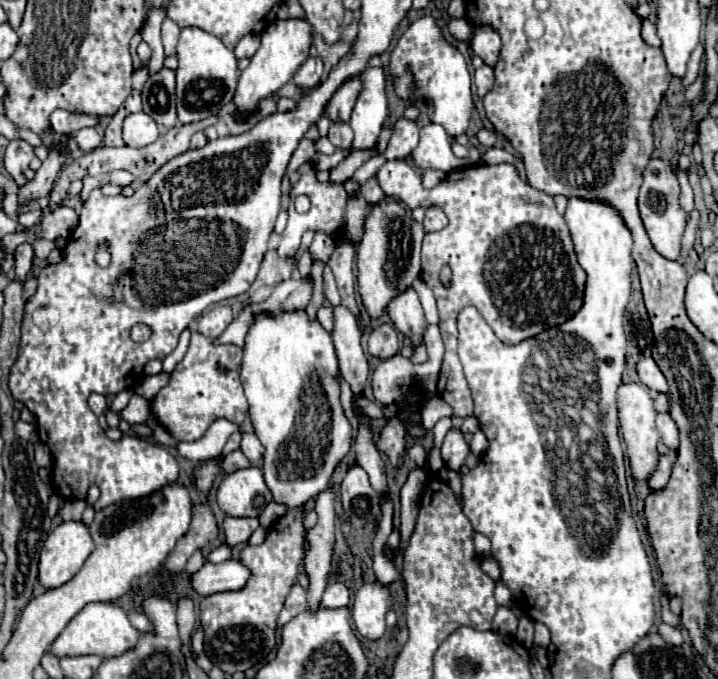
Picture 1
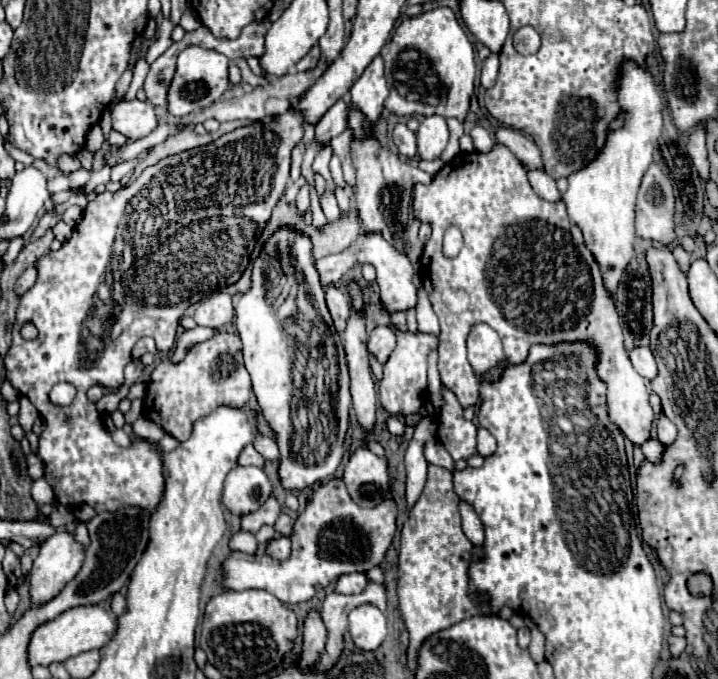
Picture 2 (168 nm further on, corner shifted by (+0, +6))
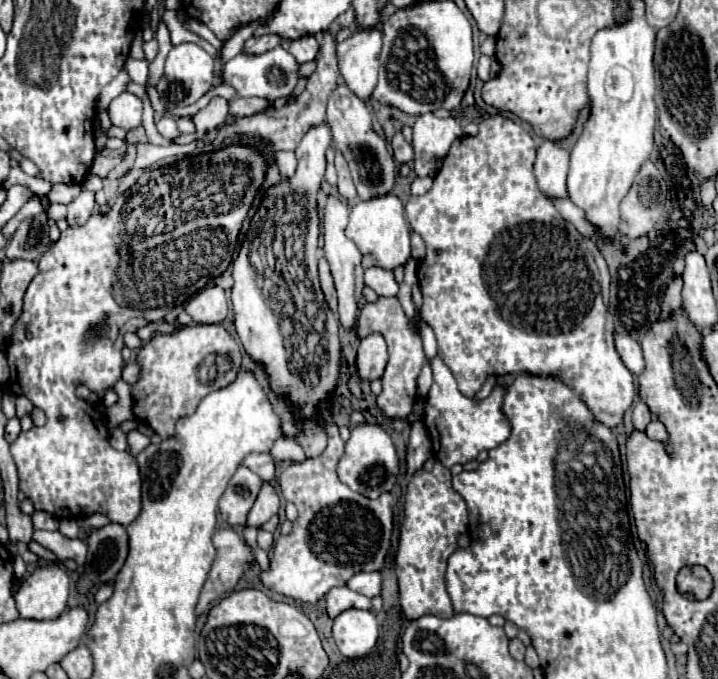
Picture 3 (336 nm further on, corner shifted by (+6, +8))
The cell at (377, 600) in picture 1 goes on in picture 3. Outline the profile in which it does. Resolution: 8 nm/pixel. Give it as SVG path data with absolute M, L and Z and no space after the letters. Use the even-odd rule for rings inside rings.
M352 608L334 618L332 636L346 658L362 658L378 640L378 622L372 612Z

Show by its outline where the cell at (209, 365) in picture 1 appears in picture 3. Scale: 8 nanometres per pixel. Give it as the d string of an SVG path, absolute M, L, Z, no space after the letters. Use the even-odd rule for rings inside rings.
M196 324L196 326L182 326L172 334L154 336L150 342L146 342L138 350L136 362L140 364L140 376L136 384L132 384L134 416L136 420L148 424L160 438L170 438L174 434L176 420L194 414L198 402L206 394L228 386L236 378L236 374L242 368L242 354L236 340L230 336L230 332L222 324Z

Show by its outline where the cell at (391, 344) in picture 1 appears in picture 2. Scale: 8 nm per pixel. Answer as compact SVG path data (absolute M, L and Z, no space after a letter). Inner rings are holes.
M376 326L368 338L368 350L378 358L378 362L386 362L390 352L396 348L396 334L390 326Z

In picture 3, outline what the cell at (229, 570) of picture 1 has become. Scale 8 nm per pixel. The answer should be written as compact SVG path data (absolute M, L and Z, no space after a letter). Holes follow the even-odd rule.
M324 422L322 430L328 436L326 450L316 458L290 464L280 474L282 494L288 502L296 504L298 518L292 534L276 540L270 570L262 572L266 588L308 604L322 600L334 586L346 586L346 582L362 570L380 570L390 550L394 520L394 498L388 492L372 500L338 480L336 466L344 454L344 442L334 422Z

